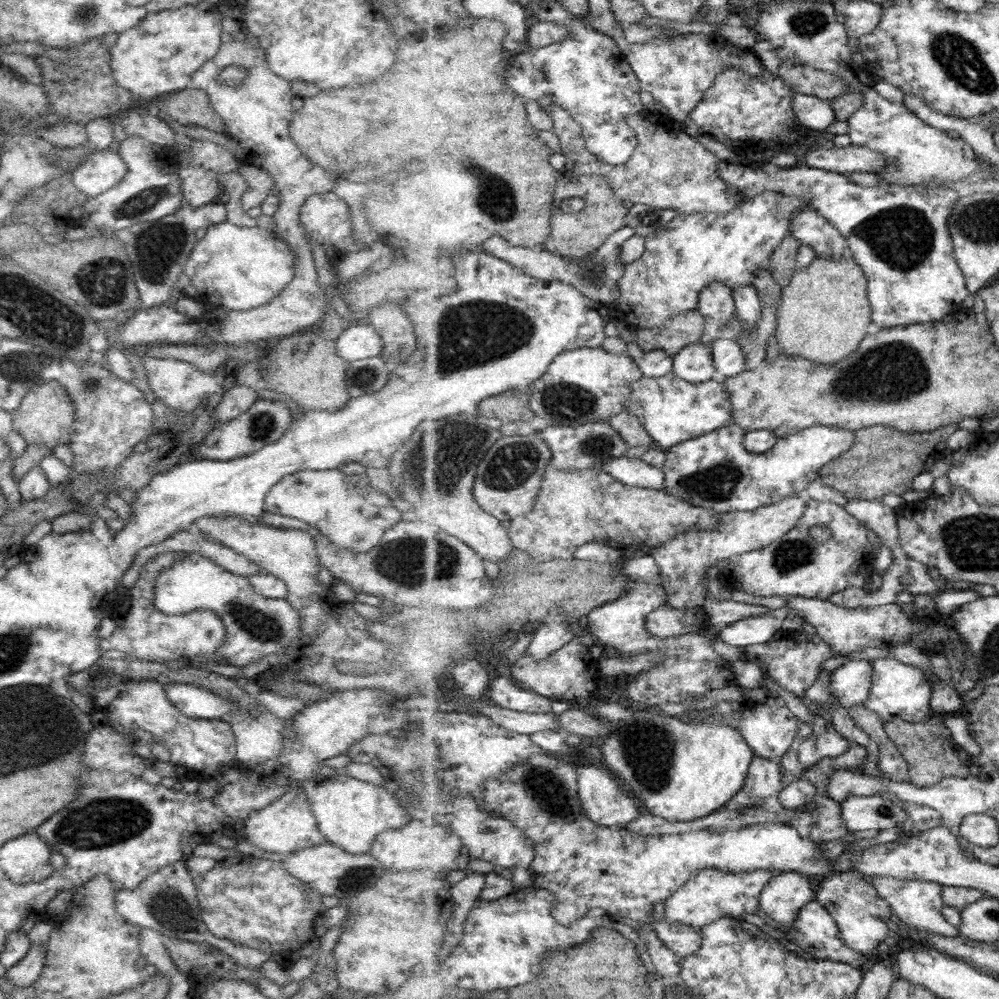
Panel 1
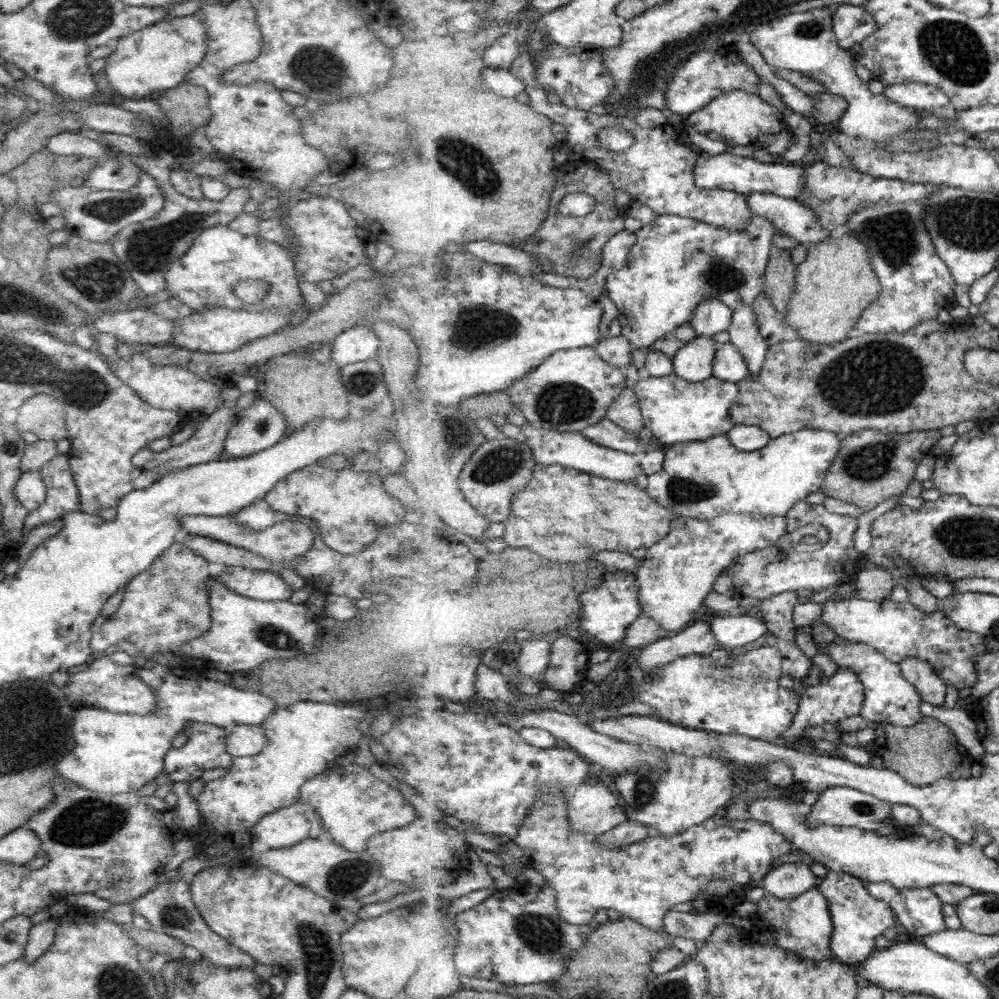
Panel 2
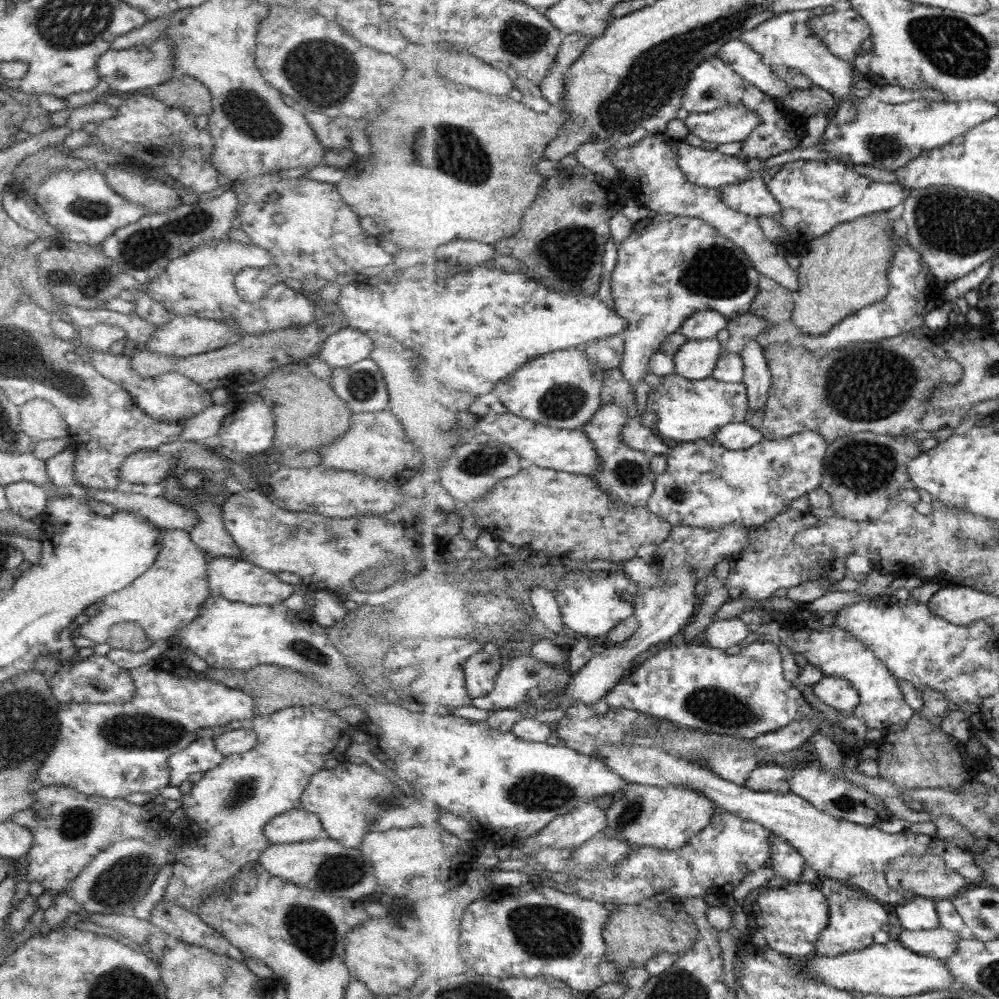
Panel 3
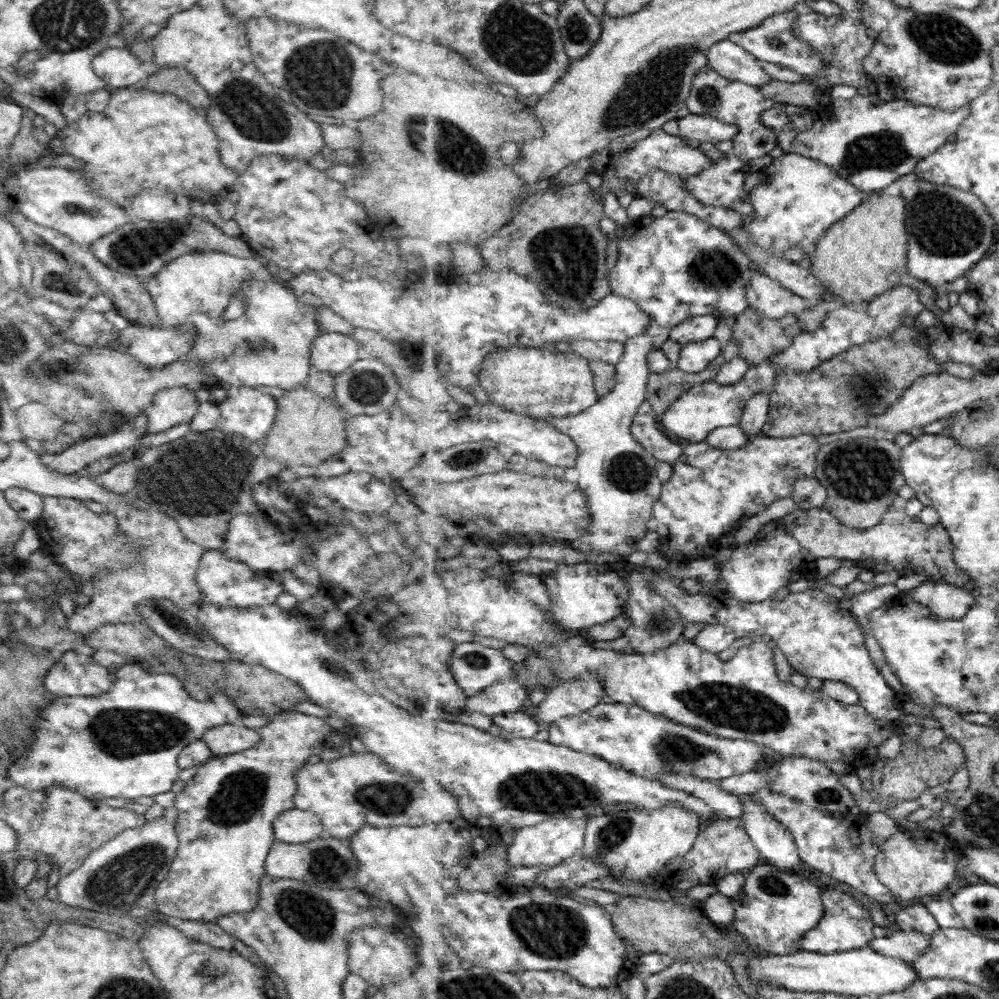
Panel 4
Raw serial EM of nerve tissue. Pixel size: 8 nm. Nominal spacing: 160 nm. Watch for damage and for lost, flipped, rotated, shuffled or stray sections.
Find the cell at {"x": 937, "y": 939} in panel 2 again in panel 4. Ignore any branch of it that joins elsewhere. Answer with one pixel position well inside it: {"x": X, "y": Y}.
{"x": 906, "y": 945}

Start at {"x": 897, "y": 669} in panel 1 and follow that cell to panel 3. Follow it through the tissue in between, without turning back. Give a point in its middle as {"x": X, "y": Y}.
{"x": 839, "y": 653}

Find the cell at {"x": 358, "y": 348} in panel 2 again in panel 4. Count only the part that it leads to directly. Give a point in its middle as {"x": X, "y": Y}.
{"x": 331, "y": 354}

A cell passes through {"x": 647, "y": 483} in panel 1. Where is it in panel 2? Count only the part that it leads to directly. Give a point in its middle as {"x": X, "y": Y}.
{"x": 572, "y": 450}

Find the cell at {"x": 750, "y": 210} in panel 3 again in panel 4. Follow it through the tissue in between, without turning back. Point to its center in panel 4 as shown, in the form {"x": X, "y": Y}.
{"x": 721, "y": 185}

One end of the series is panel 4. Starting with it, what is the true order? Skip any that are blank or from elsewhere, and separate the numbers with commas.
4, 3, 2, 1

